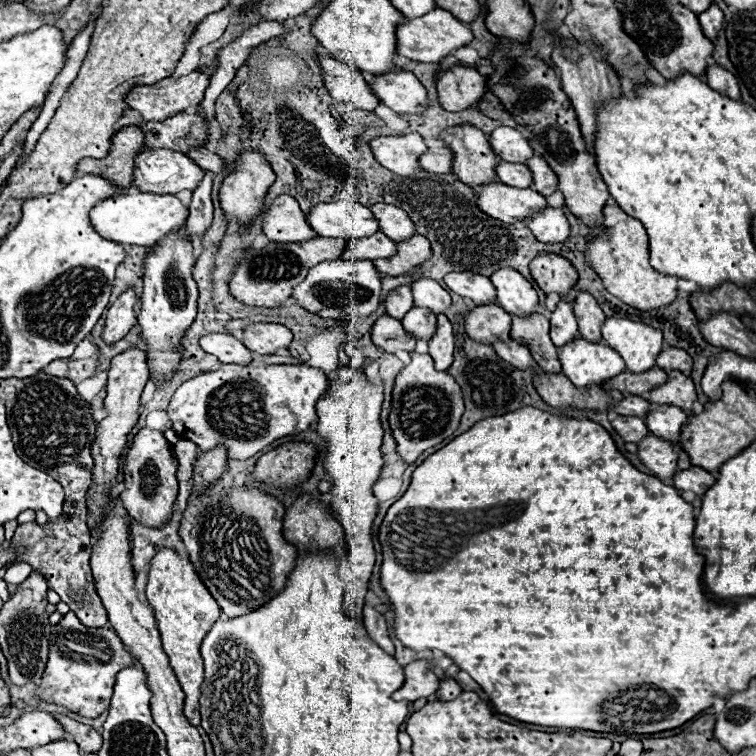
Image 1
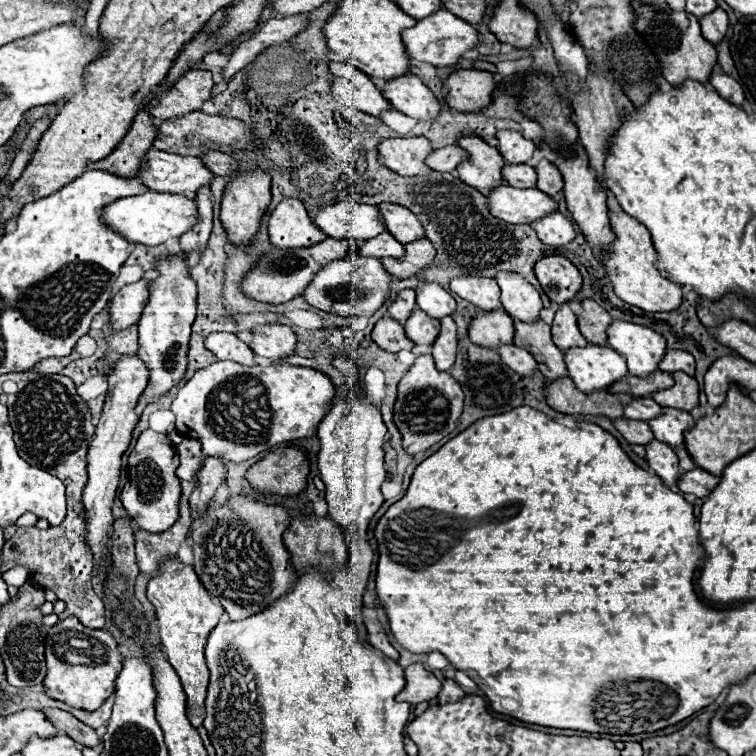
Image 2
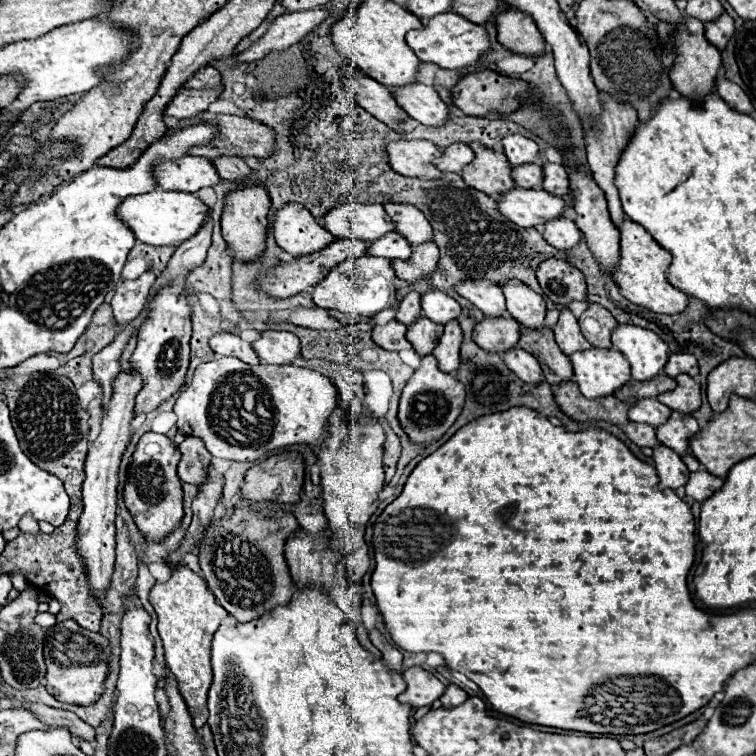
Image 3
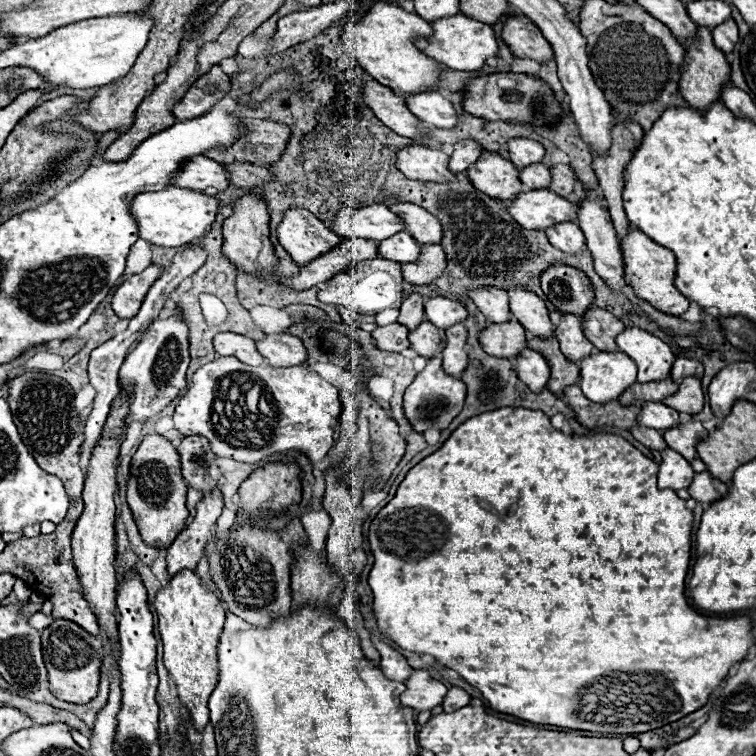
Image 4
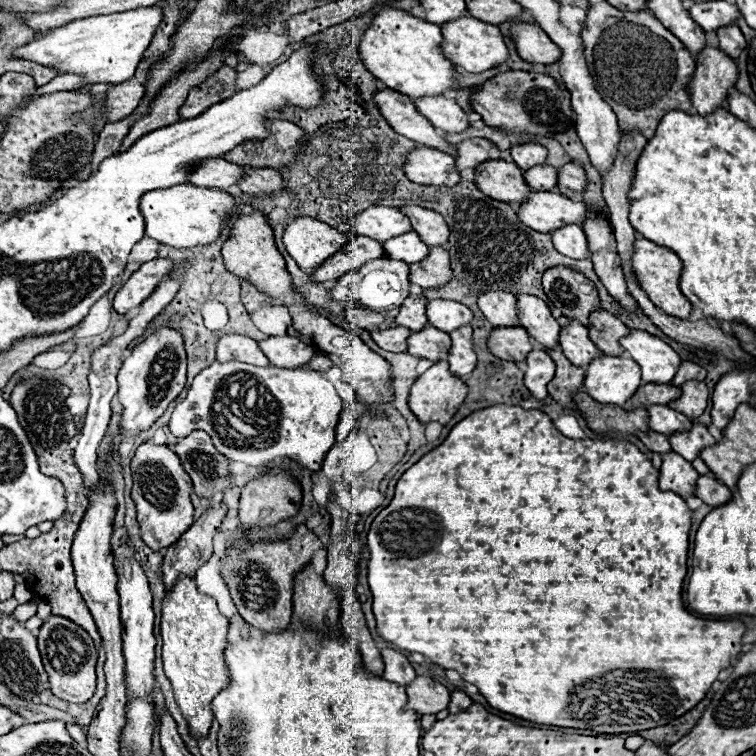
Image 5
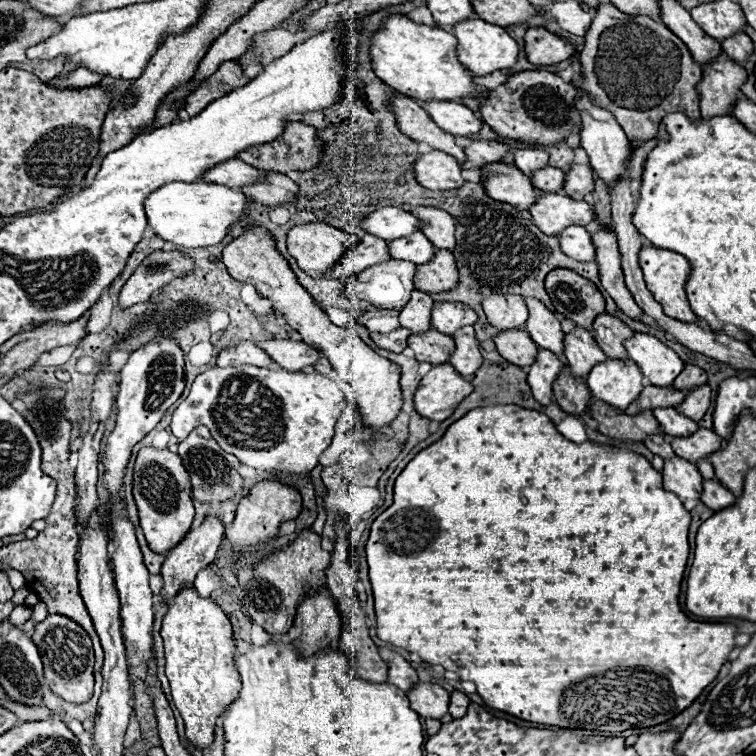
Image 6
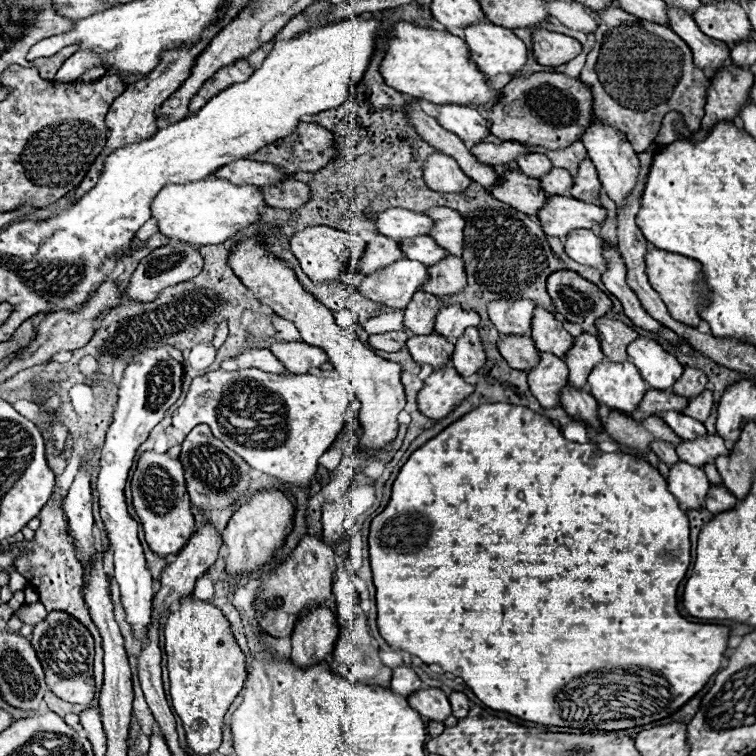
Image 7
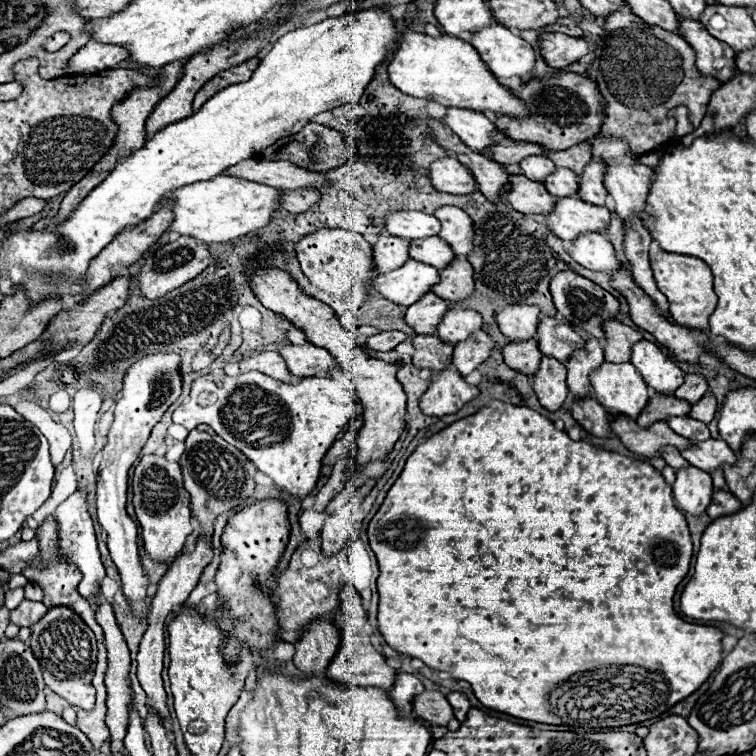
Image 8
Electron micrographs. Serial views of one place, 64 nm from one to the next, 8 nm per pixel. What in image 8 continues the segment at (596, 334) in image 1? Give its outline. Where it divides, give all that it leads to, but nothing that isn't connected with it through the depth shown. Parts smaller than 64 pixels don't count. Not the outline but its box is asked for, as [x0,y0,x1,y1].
[602,320,644,364]

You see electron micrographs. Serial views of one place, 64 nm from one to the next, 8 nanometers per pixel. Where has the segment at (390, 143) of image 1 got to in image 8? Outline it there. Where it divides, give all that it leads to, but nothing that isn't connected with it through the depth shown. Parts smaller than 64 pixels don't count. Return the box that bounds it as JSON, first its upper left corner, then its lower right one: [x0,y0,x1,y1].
[430,156,476,196]

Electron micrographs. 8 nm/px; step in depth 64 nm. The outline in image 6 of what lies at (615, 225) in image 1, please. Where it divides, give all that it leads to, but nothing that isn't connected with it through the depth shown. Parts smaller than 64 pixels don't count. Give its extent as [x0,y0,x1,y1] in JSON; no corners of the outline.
[640,246,698,322]

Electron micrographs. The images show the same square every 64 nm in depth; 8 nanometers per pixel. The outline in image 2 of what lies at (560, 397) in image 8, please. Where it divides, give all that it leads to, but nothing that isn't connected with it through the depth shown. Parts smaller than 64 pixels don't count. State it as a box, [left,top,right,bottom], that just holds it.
[498,344,536,376]

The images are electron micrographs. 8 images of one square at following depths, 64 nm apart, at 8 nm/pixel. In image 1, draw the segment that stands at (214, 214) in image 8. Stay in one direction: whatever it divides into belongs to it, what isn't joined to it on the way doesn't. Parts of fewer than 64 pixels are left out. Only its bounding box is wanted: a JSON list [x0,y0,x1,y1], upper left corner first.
[90,192,188,246]

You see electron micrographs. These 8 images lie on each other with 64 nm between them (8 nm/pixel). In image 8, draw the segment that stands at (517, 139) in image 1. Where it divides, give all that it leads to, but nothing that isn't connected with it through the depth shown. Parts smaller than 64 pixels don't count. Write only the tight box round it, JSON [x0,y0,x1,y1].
[520,156,556,182]

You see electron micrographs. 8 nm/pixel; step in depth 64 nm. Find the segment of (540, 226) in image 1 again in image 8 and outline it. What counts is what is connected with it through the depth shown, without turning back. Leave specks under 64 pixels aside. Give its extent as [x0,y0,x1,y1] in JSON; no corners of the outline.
[572,234,622,274]

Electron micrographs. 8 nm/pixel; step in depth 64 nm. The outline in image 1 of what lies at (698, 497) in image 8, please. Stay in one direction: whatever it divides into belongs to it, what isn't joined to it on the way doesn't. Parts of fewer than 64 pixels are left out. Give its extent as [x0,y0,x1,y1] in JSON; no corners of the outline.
[638,436,678,480]

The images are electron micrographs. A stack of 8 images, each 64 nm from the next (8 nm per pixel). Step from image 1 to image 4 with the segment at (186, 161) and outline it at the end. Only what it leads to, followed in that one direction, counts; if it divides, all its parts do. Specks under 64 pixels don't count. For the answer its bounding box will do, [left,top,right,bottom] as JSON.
[170,156,230,190]

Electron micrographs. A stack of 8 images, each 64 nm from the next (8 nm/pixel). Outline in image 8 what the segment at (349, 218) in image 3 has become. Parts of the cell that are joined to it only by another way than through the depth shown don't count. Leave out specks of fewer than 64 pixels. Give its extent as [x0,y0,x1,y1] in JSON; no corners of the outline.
[386,212,440,238]

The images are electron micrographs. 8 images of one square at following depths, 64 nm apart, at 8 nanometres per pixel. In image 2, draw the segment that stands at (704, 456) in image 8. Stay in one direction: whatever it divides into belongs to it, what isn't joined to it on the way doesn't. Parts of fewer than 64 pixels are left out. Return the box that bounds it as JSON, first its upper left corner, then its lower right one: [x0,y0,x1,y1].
[650,408,694,448]

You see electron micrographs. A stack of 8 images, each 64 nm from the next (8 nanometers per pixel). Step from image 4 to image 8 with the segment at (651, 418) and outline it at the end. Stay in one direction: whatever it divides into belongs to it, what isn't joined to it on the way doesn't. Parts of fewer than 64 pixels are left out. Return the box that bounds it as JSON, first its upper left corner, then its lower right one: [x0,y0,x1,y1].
[668,418,710,442]

